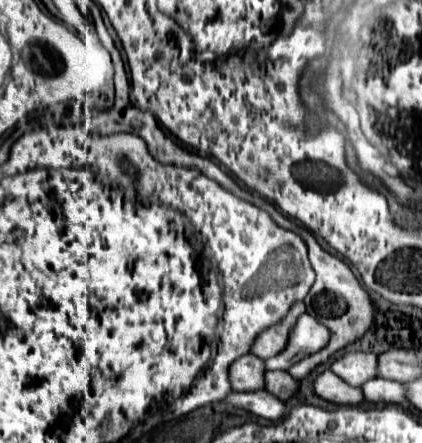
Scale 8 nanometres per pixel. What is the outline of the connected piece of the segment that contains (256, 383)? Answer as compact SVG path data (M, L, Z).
M245 354L239 356L231 366L229 366L229 382L231 388L237 392L247 392L247 390L261 390L263 388L263 360Z

